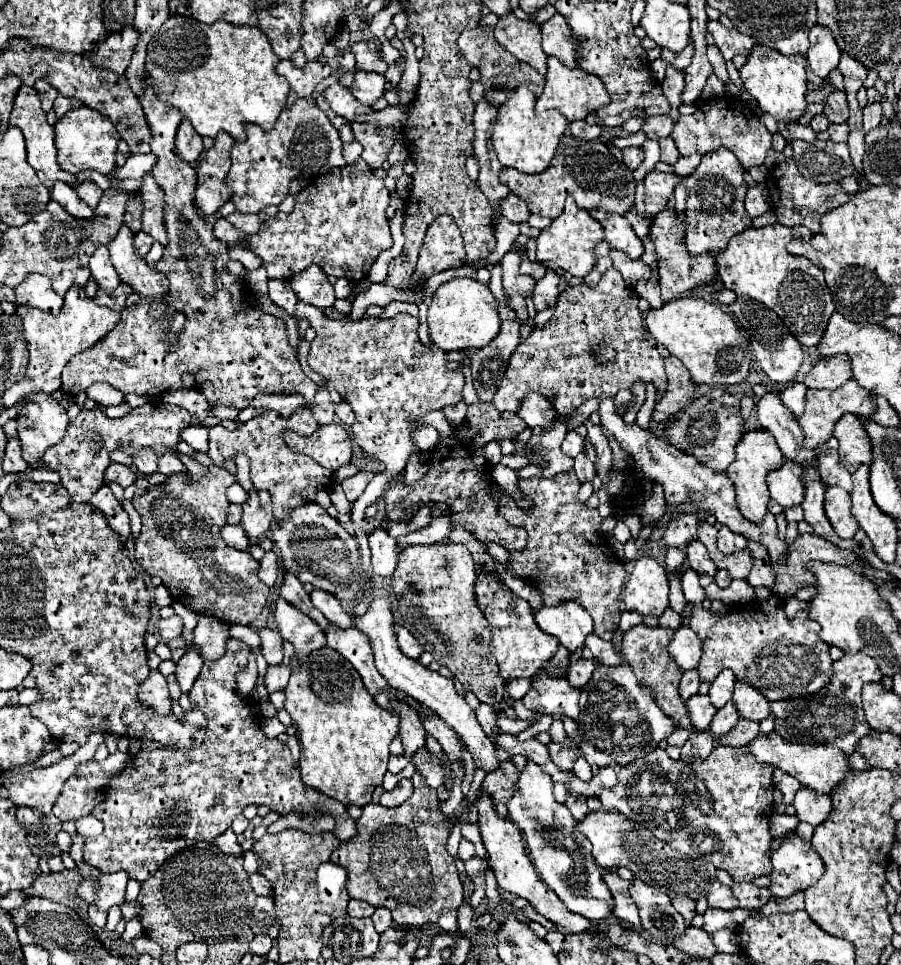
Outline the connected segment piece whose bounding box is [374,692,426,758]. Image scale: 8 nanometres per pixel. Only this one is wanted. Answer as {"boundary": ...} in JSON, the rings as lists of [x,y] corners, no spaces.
{"boundary":[[[382,692],[374,698],[384,710],[394,710],[400,716],[400,740],[404,744],[404,756],[412,758],[418,748],[424,746],[426,742],[426,730],[422,726],[420,716],[416,710],[412,710],[408,704],[396,700],[394,696]]]}

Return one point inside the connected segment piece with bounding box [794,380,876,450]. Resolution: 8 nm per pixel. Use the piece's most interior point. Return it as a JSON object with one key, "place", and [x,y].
{"place":[823,407]}

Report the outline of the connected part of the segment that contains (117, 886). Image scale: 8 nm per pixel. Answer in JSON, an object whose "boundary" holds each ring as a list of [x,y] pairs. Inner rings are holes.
{"boundary":[[[122,870],[112,874],[102,874],[100,878],[84,878],[84,882],[76,888],[76,894],[80,898],[86,898],[88,904],[94,904],[106,912],[110,906],[124,902],[126,882],[128,882],[128,874],[124,874]]]}

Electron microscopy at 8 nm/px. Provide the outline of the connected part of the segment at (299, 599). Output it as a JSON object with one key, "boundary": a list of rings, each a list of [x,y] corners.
{"boundary":[[[286,572],[286,580],[284,580],[284,586],[282,586],[282,590],[280,590],[280,596],[282,596],[282,598],[288,598],[288,602],[292,602],[292,606],[296,606],[298,610],[304,610],[304,614],[308,614],[310,618],[316,618],[318,626],[320,626],[324,632],[328,630],[330,622],[324,618],[324,614],[320,614],[320,612],[312,606],[310,596],[306,594],[302,582],[300,582],[294,574]]]}

